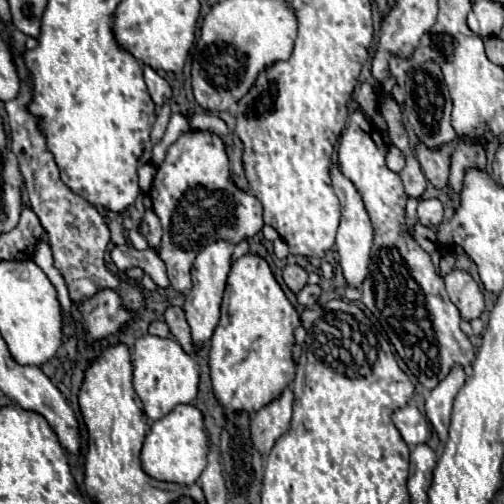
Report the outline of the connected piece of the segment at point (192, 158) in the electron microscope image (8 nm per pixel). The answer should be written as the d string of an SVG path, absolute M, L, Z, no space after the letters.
M189 131L183 133L167 151L165 161L157 169L157 175L153 179L149 197L153 201L153 209L163 225L163 237L159 245L159 257L167 265L167 277L171 281L171 289L185 293L191 289L191 265L195 255L209 243L217 239L227 239L231 243L239 243L241 239L247 239L261 231L263 227L263 207L257 201L257 197L241 191L231 179L229 179L229 157L225 153L225 143L219 135L207 133L207 131Z

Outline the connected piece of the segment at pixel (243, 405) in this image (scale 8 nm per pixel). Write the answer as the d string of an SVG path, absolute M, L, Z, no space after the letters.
M245 253L243 257L235 259L227 277L227 287L221 303L221 319L211 337L209 350L210 378L219 399L219 403L229 411L257 411L261 405L273 401L285 385L295 379L295 363L291 357L291 347L295 343L293 331L301 325L299 313L285 297L281 285L277 283L269 263L255 253Z

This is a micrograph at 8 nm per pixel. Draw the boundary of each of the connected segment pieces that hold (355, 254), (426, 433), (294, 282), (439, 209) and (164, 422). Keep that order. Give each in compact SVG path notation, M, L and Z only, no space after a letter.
M331 165L329 169L331 173L331 181L333 181L333 191L341 201L341 223L337 229L337 253L339 253L339 263L343 267L345 279L349 285L359 287L361 281L367 275L367 265L369 265L369 253L371 253L371 245L373 245L373 229L371 229L371 221L369 215L365 211L365 205L361 201L361 195L357 193L355 185L341 173L339 165Z
M407 405L403 409L397 409L393 413L393 423L409 447L427 443L431 437L431 427L429 427L425 415L421 415L415 405Z
M291 263L283 269L283 279L293 293L299 293L307 285L307 271L303 267Z
M421 199L419 207L417 207L417 215L419 215L423 225L435 227L443 219L443 205L441 205L439 199L427 199L427 201Z
M177 405L169 415L151 425L149 435L141 451L143 469L149 477L159 481L171 481L179 485L191 485L199 479L207 465L209 437L205 433L203 413L195 405Z

